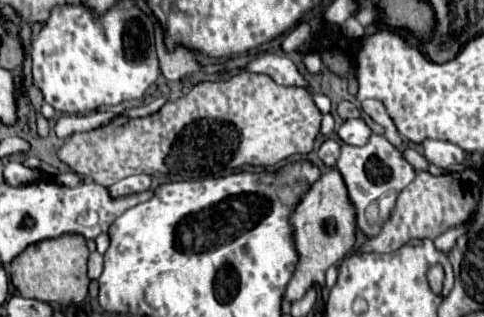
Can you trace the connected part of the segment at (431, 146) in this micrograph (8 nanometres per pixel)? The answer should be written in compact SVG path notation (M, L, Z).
M426 140L424 142L424 156L430 164L436 164L440 168L450 168L458 162L464 162L466 152L452 144L452 142L442 142L442 140Z

